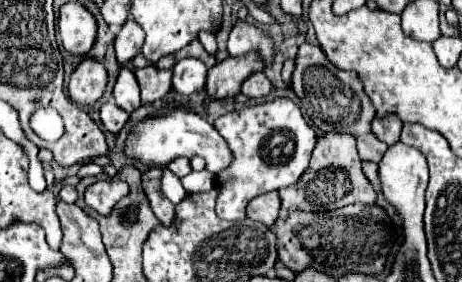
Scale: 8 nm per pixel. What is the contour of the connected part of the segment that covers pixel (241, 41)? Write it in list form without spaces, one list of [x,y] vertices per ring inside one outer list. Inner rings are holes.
[[[239,20],[229,34],[229,54],[243,56],[249,50],[259,50],[267,58],[267,66],[273,62],[273,40],[257,26]]]

